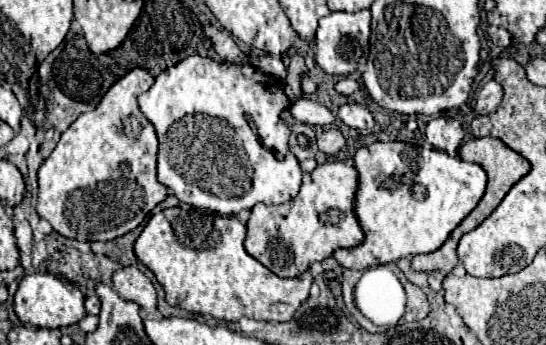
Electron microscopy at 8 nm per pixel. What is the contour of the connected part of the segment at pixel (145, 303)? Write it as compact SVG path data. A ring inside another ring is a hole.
M124 266L112 274L114 290L124 298L136 302L146 312L156 312L156 290L146 274L136 266Z

